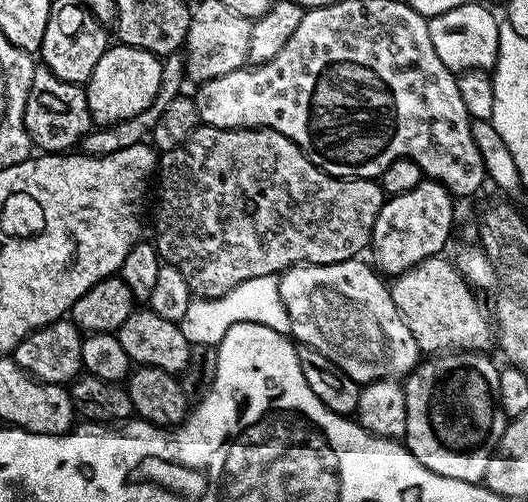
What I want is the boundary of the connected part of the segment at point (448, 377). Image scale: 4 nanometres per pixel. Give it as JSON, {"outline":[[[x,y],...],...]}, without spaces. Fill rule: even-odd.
{"outline":[[[444,352],[438,356],[431,356],[420,361],[419,365],[407,375],[402,383],[403,395],[405,396],[405,412],[407,413],[407,437],[405,439],[407,450],[418,462],[425,464],[425,468],[429,468],[441,476],[449,476],[453,480],[482,483],[485,468],[489,468],[489,460],[493,456],[493,452],[503,435],[503,429],[507,427],[509,421],[507,415],[503,413],[503,409],[499,407],[500,367],[498,365],[494,366],[487,357],[488,355],[483,352]]]}

